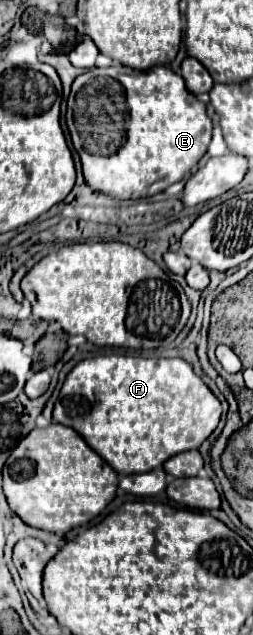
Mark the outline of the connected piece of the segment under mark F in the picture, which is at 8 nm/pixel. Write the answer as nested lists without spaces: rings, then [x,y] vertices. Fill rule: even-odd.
[[[134,352],[99,354],[76,364],[54,406],[54,422],[74,428],[114,470],[120,468],[116,470],[118,474],[150,472],[180,452],[200,448],[200,444],[216,430],[220,418],[220,400],[194,372],[190,362],[182,358],[144,358]]]

